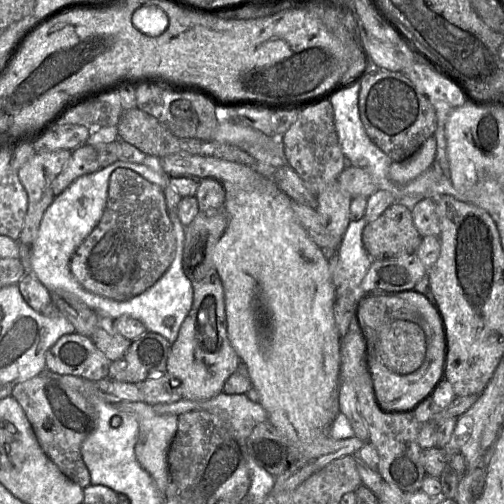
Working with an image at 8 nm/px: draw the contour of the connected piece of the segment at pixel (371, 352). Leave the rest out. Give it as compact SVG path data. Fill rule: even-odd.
M414 290L378 293L362 303L359 317L365 327L367 365L380 407L406 409L444 380L444 325L435 304L423 294Z

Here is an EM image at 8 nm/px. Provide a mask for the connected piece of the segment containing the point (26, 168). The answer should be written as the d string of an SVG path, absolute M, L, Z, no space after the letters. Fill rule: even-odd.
M71 151L35 153L17 172L28 196L27 212L19 236L20 245L31 247L47 208L55 199L52 183L65 167Z

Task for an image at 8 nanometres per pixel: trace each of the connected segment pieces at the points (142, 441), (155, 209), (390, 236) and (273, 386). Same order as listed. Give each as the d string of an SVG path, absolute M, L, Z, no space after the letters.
M120 401L112 404L119 411L131 414L137 418L139 422L139 435L134 448L136 459L153 478L162 497L165 497L169 482L168 451L177 432L178 416L170 414L159 415L154 411L153 406L151 407L151 405L145 402Z
M117 169L110 177L103 215L73 254L70 270L88 291L126 301L152 287L171 265L176 238L164 190L130 169Z
M398 203L387 208L376 220L369 222L363 229L362 241L372 260L394 260L415 254L422 241L416 230L411 209Z
M236 187L224 188L225 201L223 209L228 216L229 222L223 236L217 245L214 246L213 262L224 287L228 339L240 358L241 363L246 366L252 382L252 388L257 392L258 401L267 411L272 425L289 441L289 446L290 444L306 446L303 447L302 455L300 455L299 459L283 474L275 478L271 491L283 493L294 490L308 477L324 468L333 460L345 455L356 455L366 442L356 436L343 440L334 440L328 436L328 430L339 413L337 411L337 392L340 376L341 341L334 318L335 289L332 282L329 259L327 259L325 252L309 237L308 233L301 226L292 210L291 199L284 192L279 190L277 193L263 193L244 191Z

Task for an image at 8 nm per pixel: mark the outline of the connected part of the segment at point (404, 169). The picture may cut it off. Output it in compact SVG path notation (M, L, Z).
M432 135L409 158L402 162L393 161L389 167L389 178L396 184L406 185L434 164L436 152L437 143Z

